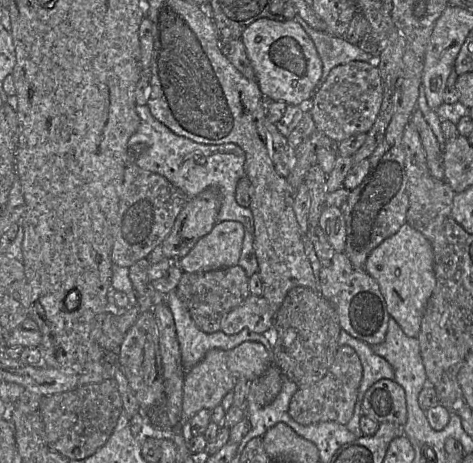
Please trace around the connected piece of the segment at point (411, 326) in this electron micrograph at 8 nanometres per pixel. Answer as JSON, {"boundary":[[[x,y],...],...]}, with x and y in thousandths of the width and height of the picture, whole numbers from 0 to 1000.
{"boundary":[[[856,482],[780,549],[770,579],[799,609],[825,685],[860,726],[884,730],[903,652],[922,618],[918,544],[905,516]]]}

